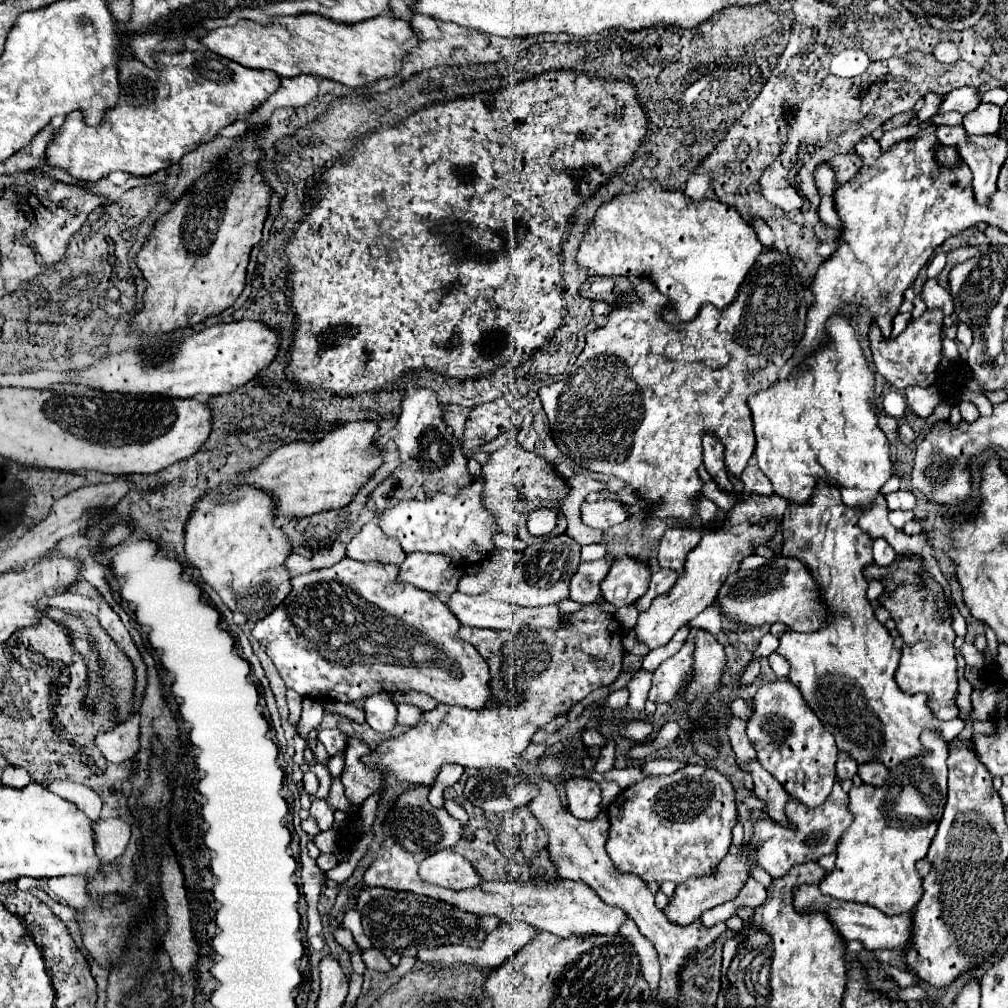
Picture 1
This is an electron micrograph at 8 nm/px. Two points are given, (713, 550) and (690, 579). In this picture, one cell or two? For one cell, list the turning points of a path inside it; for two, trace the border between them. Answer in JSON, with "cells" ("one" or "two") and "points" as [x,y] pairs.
{"cells":"one","points":[[695,560]]}

